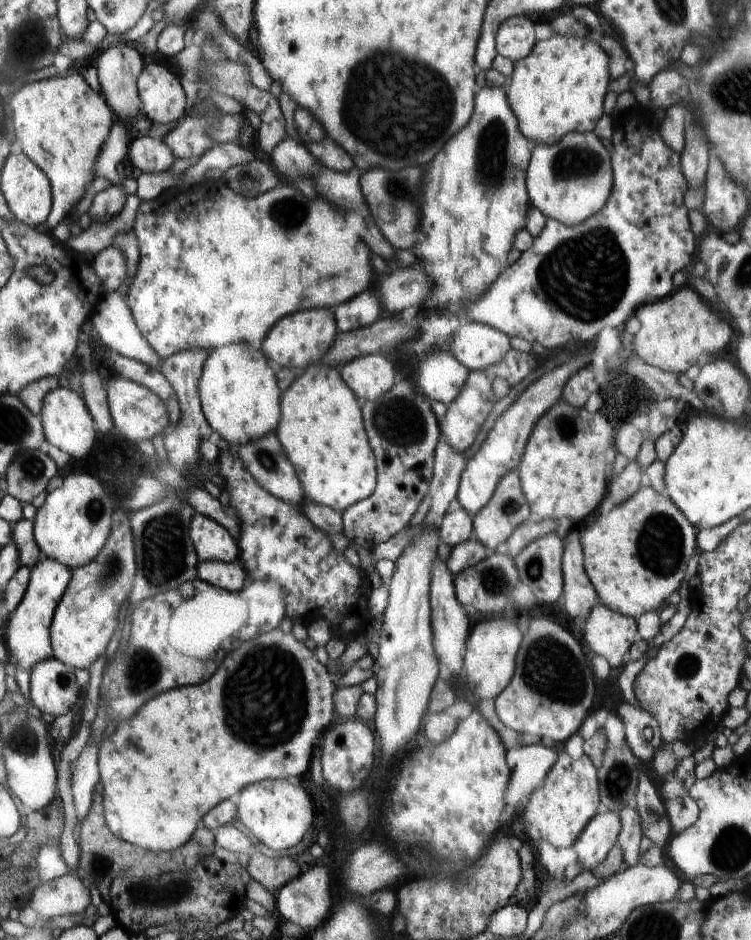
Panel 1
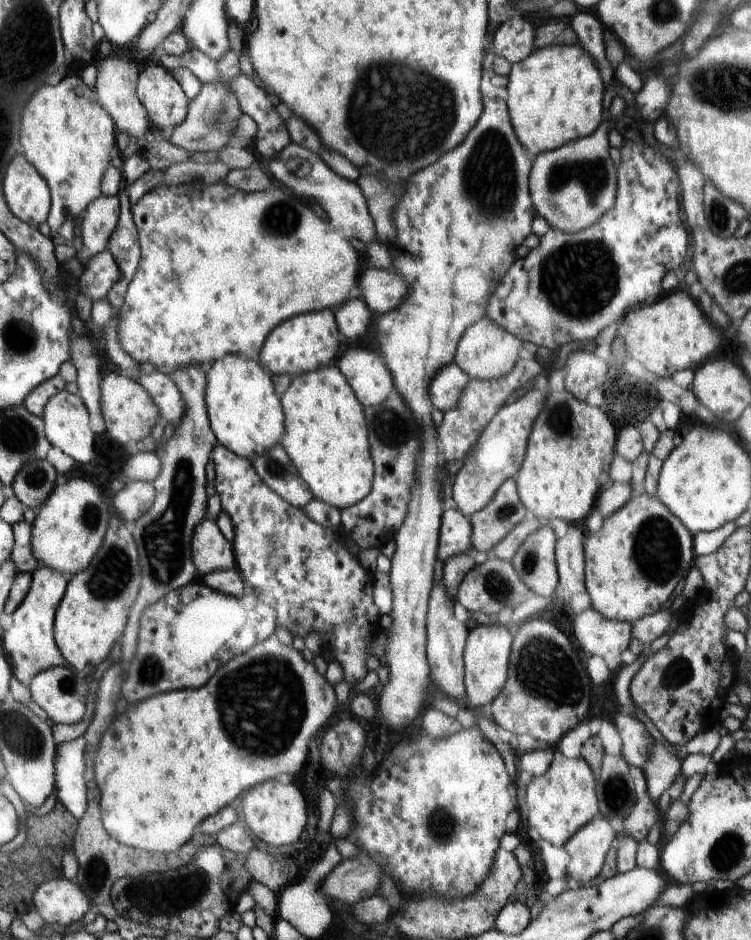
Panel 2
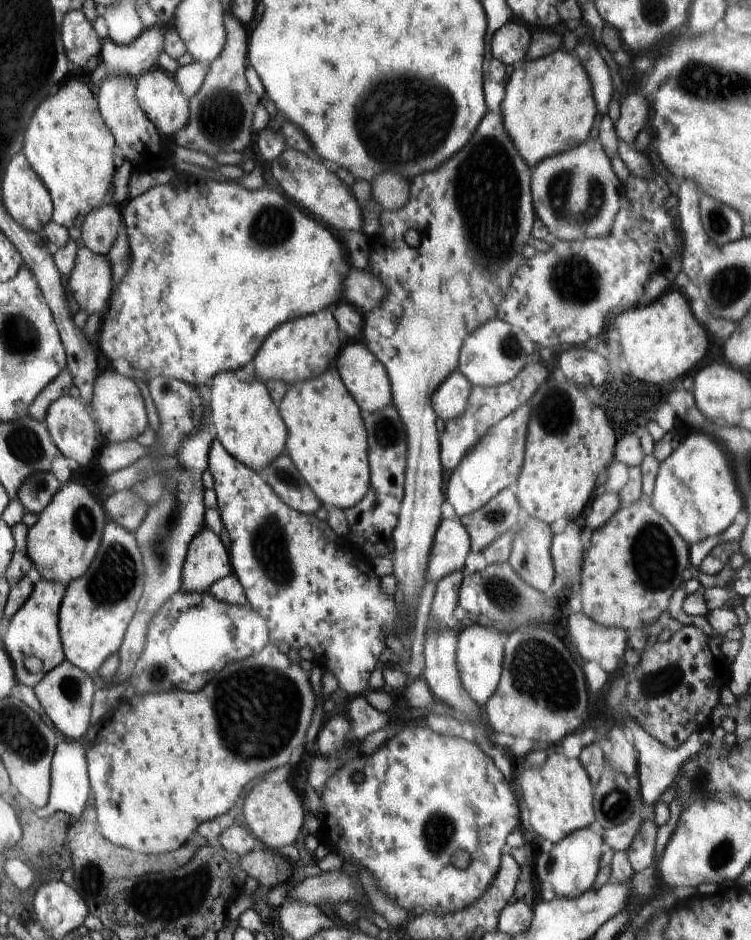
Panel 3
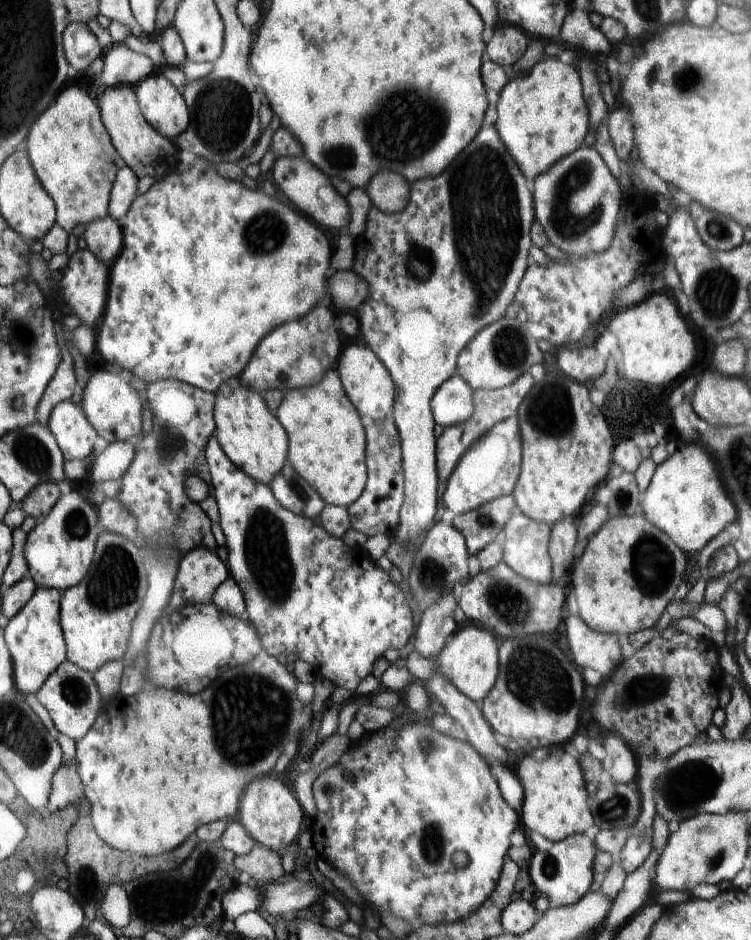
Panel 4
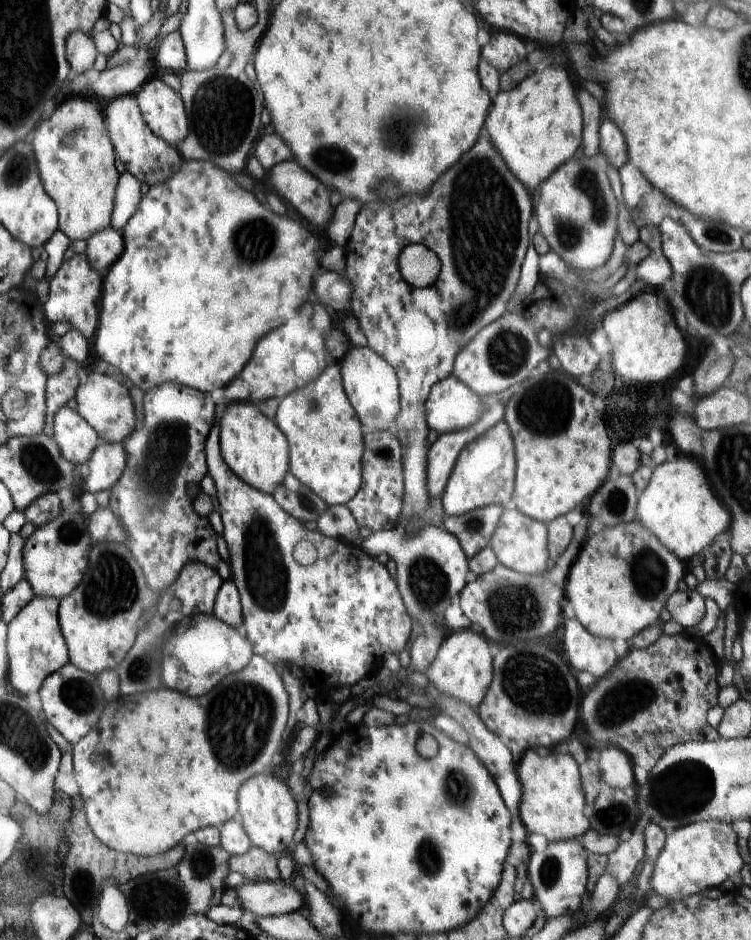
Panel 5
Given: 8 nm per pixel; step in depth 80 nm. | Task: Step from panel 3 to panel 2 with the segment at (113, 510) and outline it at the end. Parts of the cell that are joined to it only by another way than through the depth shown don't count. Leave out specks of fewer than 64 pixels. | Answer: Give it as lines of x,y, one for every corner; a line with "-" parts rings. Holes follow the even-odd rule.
128,481
112,498
114,515
120,516
124,522
134,524
140,515
148,512
154,499
155,488
150,483

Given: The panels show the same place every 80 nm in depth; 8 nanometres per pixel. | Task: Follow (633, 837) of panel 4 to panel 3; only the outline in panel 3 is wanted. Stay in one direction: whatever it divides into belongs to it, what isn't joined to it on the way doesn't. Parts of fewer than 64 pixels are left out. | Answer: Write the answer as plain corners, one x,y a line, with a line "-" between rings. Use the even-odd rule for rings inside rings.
641,820
638,832
631,840
630,846
625,850
630,866
635,873
648,868
654,862
657,830
658,827
653,820

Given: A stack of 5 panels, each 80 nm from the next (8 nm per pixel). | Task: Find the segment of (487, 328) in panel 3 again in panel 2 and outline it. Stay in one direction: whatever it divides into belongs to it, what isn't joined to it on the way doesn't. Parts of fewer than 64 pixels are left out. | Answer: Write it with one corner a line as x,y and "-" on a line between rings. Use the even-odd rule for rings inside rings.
485,316
464,331
457,344
454,364
468,374
470,379
499,379
508,376
516,363
526,354
522,347
523,342

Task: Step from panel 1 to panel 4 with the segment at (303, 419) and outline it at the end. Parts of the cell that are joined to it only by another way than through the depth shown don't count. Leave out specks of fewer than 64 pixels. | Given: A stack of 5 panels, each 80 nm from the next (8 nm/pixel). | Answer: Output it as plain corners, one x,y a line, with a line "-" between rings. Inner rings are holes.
328,370
328,373
324,374
324,381
318,382
316,386
286,390
277,415
290,436
288,463
315,488
326,504
344,508
354,505
364,492
367,482
366,434
359,410
340,384
337,370

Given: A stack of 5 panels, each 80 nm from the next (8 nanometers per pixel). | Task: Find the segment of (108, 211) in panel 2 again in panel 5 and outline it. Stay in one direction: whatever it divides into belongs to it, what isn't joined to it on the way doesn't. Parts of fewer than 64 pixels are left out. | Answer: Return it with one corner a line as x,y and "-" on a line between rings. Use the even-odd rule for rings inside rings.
112,226
92,234
88,238
86,256
100,274
100,278
108,275
114,262
122,255
124,242
121,233

